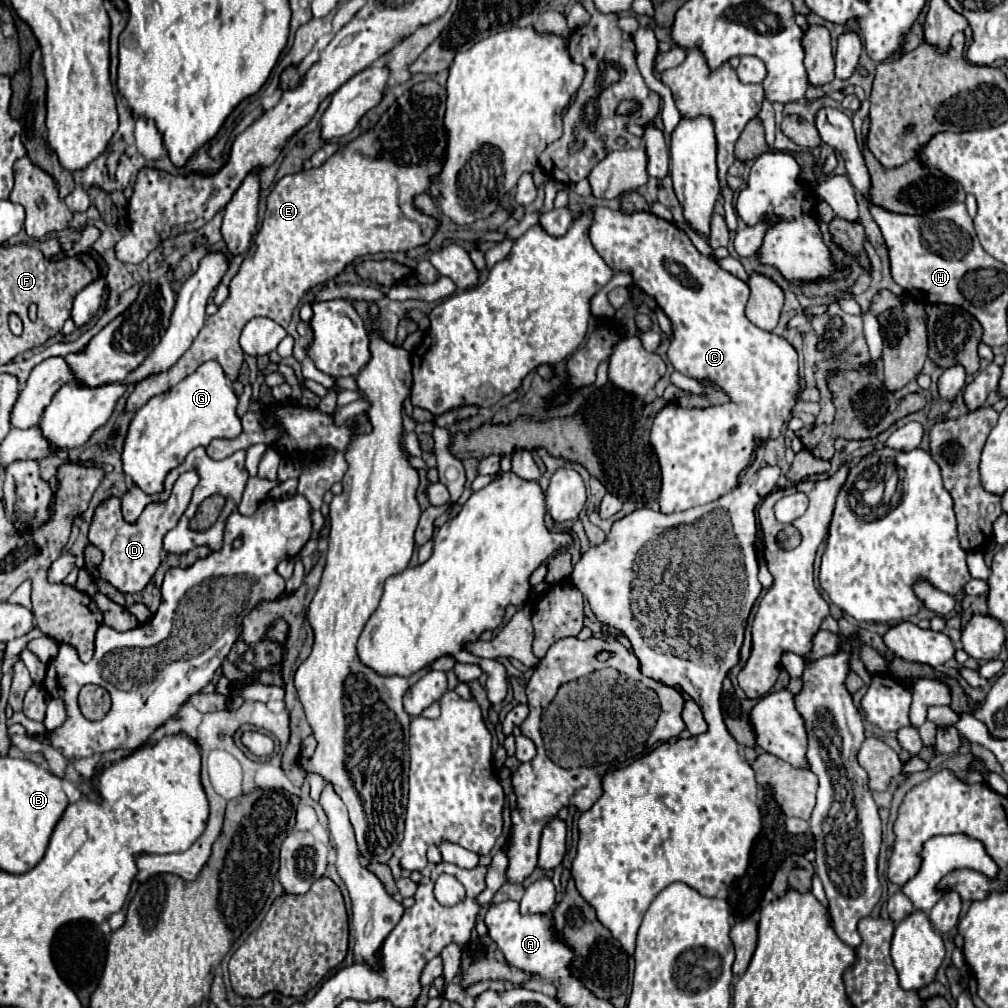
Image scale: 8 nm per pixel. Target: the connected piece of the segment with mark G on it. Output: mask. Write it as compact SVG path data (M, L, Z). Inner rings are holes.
M217 361L203 363L195 373L177 383L177 387L149 399L135 411L121 453L125 477L147 495L161 493L167 473L183 463L189 451L201 445L207 447L213 439L231 439L241 433L237 403L239 399L221 365Z

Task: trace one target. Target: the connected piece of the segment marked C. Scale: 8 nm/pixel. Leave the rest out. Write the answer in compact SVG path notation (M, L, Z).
M593 207L593 213L595 221L589 229L589 237L597 253L615 271L631 269L635 285L657 299L659 307L669 317L673 325L673 339L667 351L669 363L675 367L675 371L693 377L701 385L703 381L715 383L727 395L725 403L711 405L707 409L683 409L671 401L655 415L651 427L651 445L661 465L661 511L675 513L711 503L739 483L739 473L747 467L753 451L767 439L777 439L783 425L789 421L791 409L799 395L797 351L785 337L763 331L745 317L749 285L721 269L713 259L701 255L685 231L653 213L643 211L625 215L617 209Z

